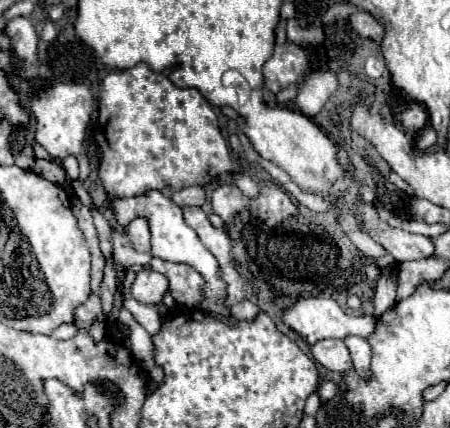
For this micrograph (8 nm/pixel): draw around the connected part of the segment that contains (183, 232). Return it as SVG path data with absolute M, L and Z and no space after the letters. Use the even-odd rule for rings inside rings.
M149 190L131 198L121 198L121 196L111 196L109 194L109 208L115 216L115 220L119 222L119 226L127 228L131 220L143 216L149 220L149 230L151 230L151 254L169 262L185 262L191 264L197 272L201 272L201 276L205 278L205 292L203 292L203 304L201 308L211 314L217 316L219 320L231 320L231 312L221 304L223 296L225 296L225 286L219 280L219 272L217 272L217 260L215 256L201 244L197 232L185 222L183 218L183 210L165 194L161 194L159 190Z

